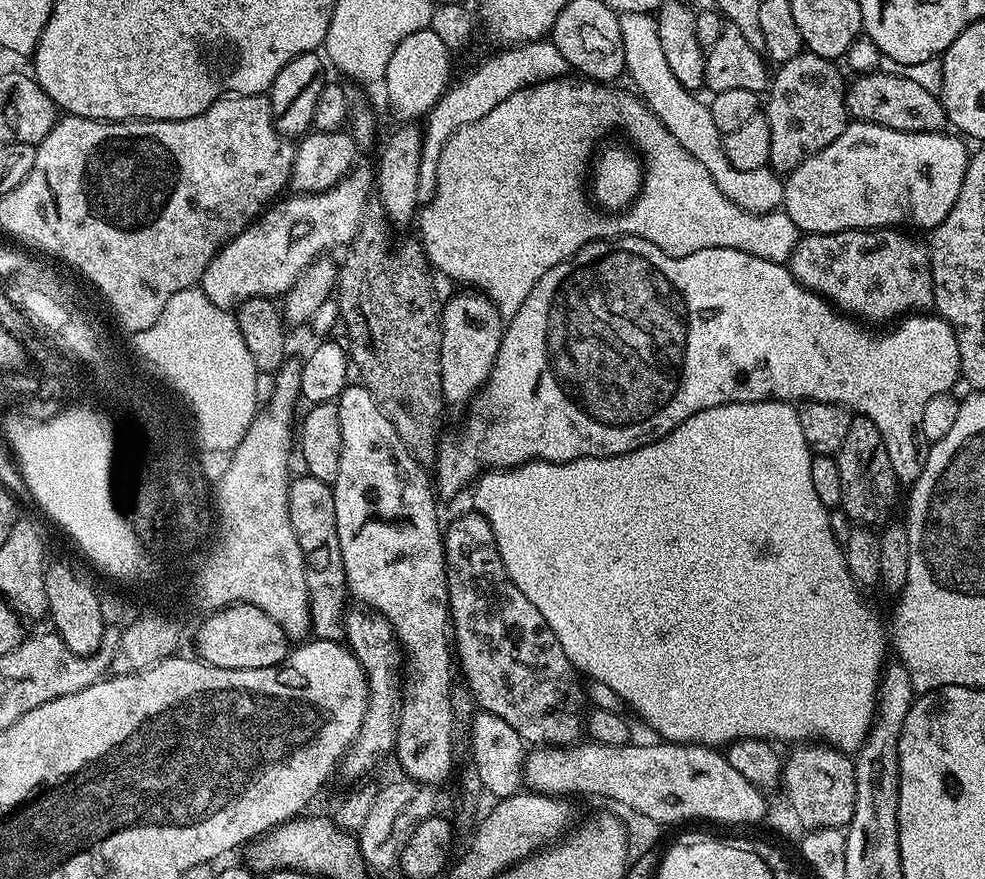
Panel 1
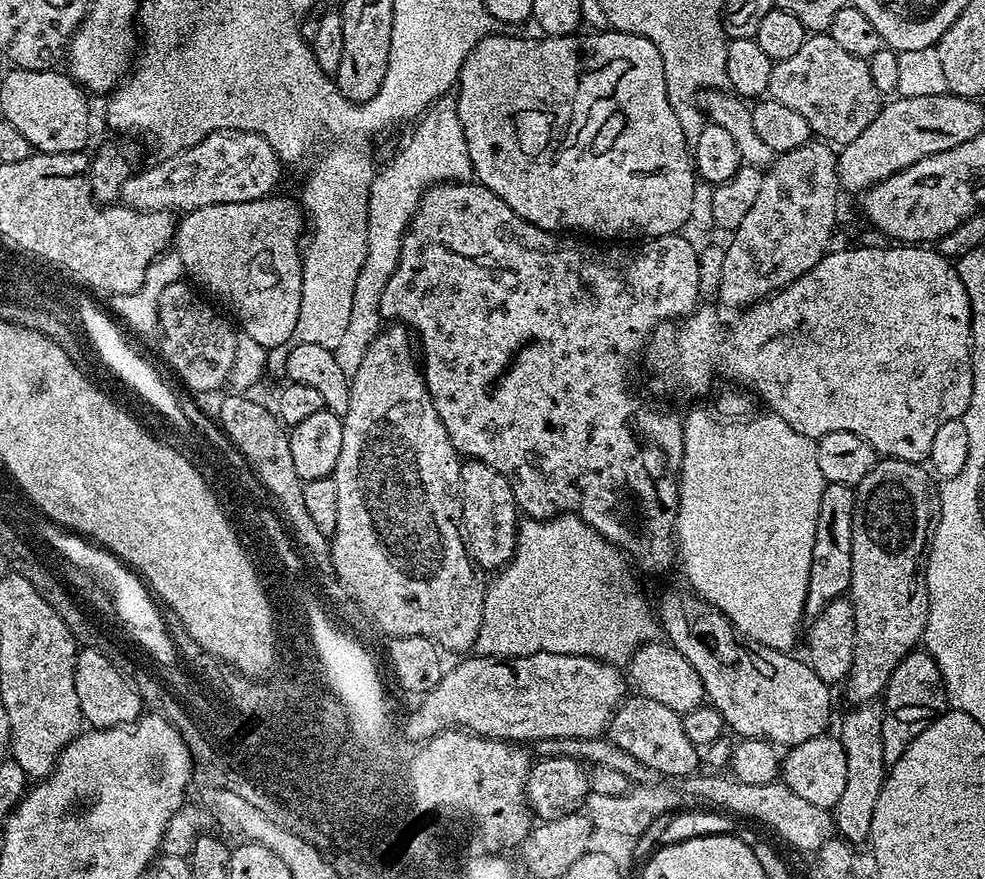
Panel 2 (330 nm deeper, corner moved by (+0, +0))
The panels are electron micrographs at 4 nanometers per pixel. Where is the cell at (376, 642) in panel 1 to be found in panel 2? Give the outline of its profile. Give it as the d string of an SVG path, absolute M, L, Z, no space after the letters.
M396 322L385 327L370 342L370 350L366 350L366 358L362 358L362 366L358 366L358 374L350 378L348 389L350 398L348 408L344 411L342 426L342 454L338 454L338 462L334 479L338 486L338 526L336 533L330 537L333 557L357 556L360 560L335 561L335 572L342 584L348 587L351 599L356 599L364 607L364 612L385 632L385 637L421 636L430 638L441 649L449 648L452 652L467 653L478 638L478 630L482 626L484 613L484 594L486 580L483 580L464 545L462 521L460 519L460 465L462 457L457 452L454 442L450 442L450 434L446 434L446 426L442 426L442 418L438 418L438 410L434 410L432 396L428 392L428 384L424 380L421 361L412 353L414 340L405 325Z

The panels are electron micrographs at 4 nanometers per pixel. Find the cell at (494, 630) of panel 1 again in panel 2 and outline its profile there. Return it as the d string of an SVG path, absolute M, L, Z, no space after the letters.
M639 694L631 696L629 695L612 715L612 721L606 729L607 739L612 740L614 746L620 746L622 750L626 750L626 754L636 758L638 762L642 762L642 766L650 766L650 770L654 770L661 777L683 778L693 775L697 771L696 763L701 763L702 756L697 745L692 744L690 738L686 738L686 730L682 730L681 713L670 710L670 706L662 706L662 702L654 702L654 698L649 696Z

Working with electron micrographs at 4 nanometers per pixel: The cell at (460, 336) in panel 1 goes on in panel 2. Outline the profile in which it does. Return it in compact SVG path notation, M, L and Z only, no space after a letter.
M465 459L460 465L460 519L468 557L477 569L499 570L516 549L518 509L512 484L498 470L480 460Z

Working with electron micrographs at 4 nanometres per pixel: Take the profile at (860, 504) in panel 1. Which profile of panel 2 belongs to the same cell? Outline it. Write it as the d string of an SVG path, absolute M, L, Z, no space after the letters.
M891 458L877 459L876 465L870 470L870 474L866 474L866 478L862 478L862 482L855 485L854 491L856 493L856 509L854 510L854 522L852 523L852 587L850 589L850 599L854 606L856 645L854 646L854 662L848 672L846 687L848 687L848 696L852 699L851 703L858 705L875 701L888 687L890 678L902 662L902 658L906 658L908 653L921 643L924 627L928 621L928 583L924 574L928 563L928 552L932 549L932 534L936 521L940 518L940 494L933 473L923 463L915 464L914 462L893 460Z

